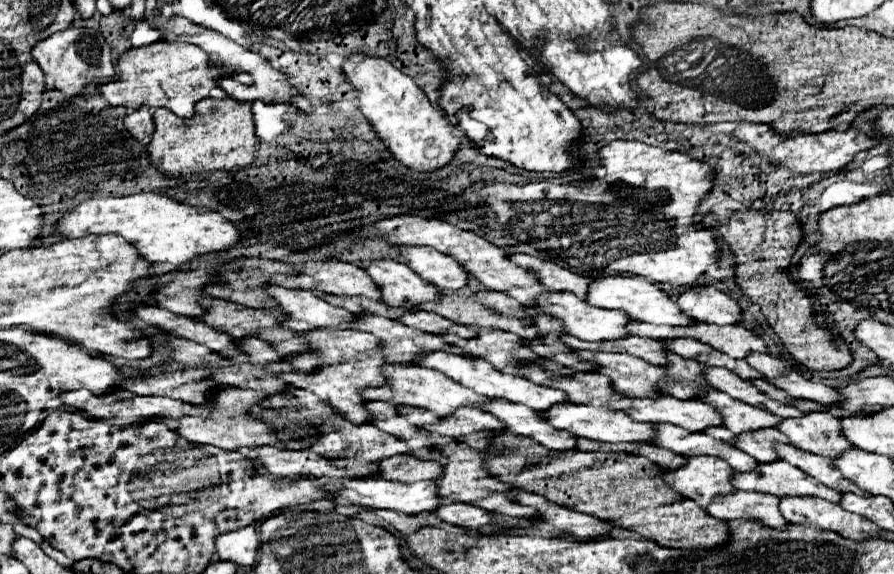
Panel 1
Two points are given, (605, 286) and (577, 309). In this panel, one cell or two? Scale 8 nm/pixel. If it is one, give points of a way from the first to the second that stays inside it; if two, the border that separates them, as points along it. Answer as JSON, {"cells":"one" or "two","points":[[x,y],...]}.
{"cells":"two","points":[[585,300],[590,305],[592,305],[592,307],[601,307],[602,309],[625,311],[626,315],[629,315],[632,318],[632,320]]}

